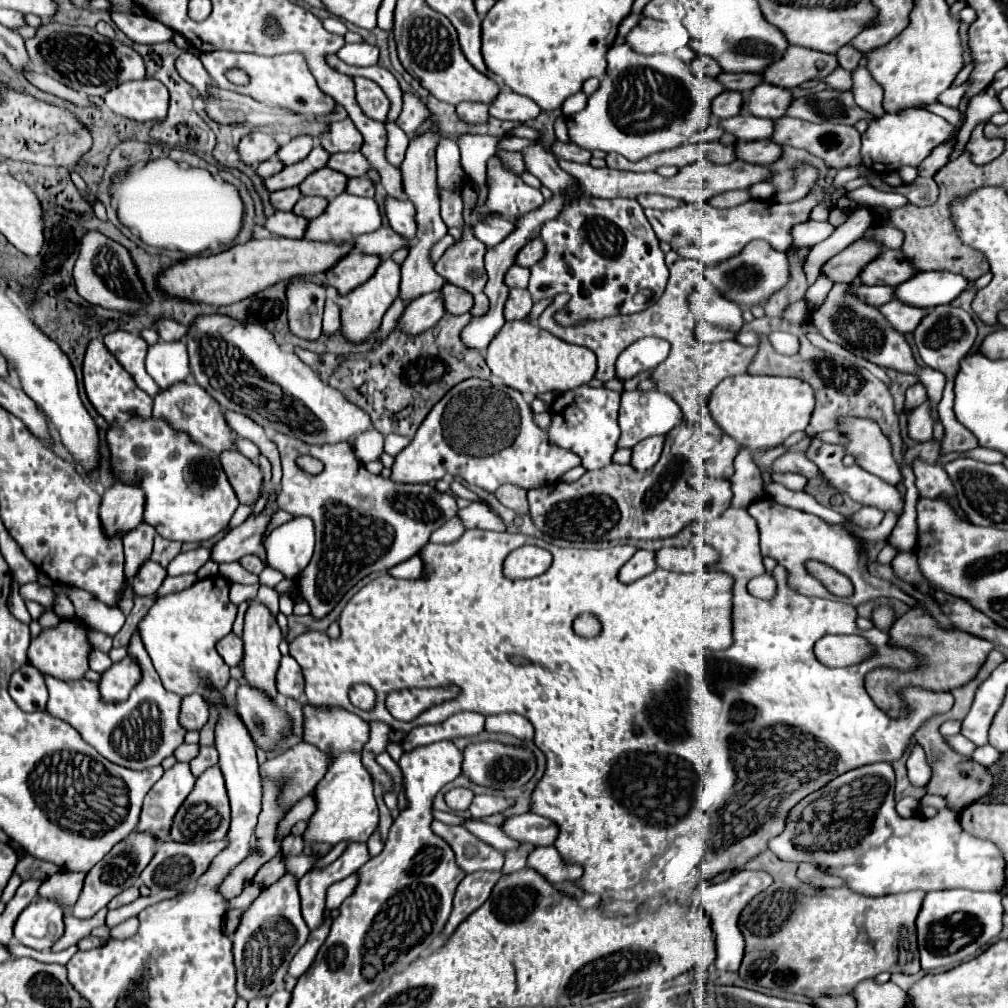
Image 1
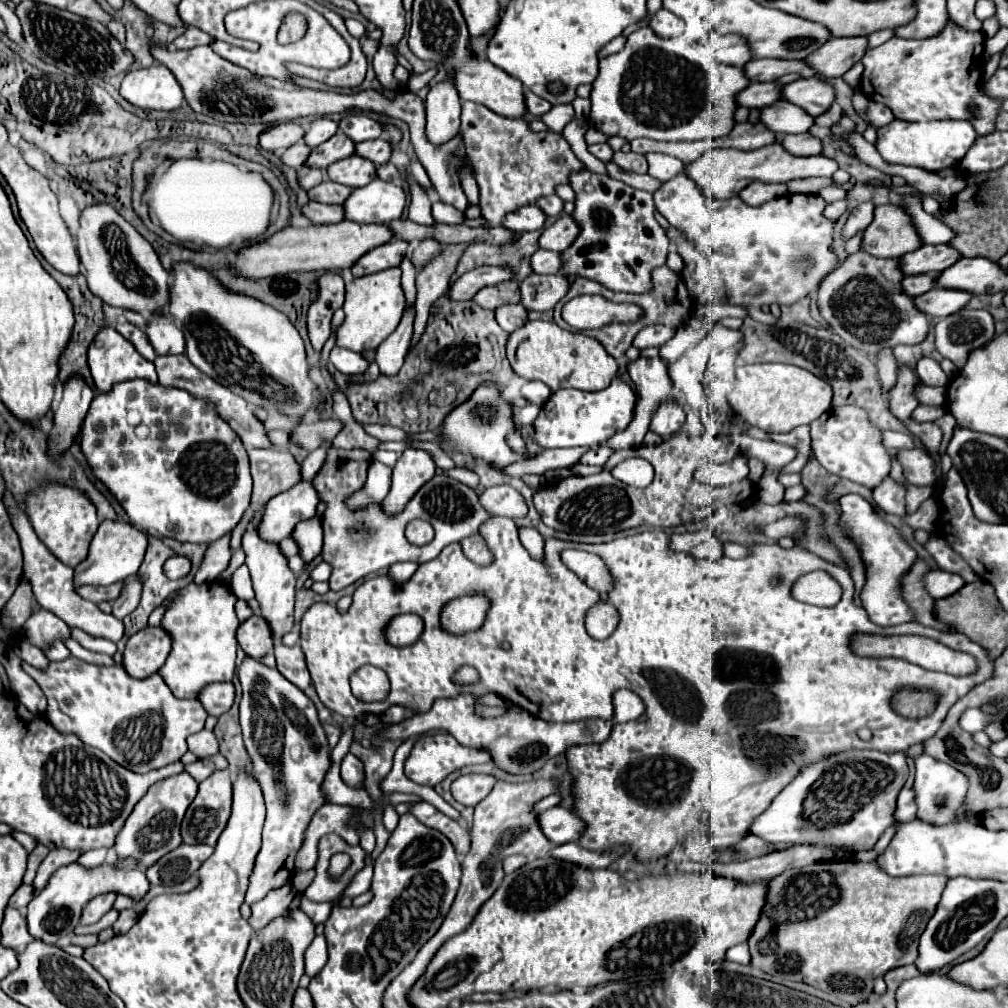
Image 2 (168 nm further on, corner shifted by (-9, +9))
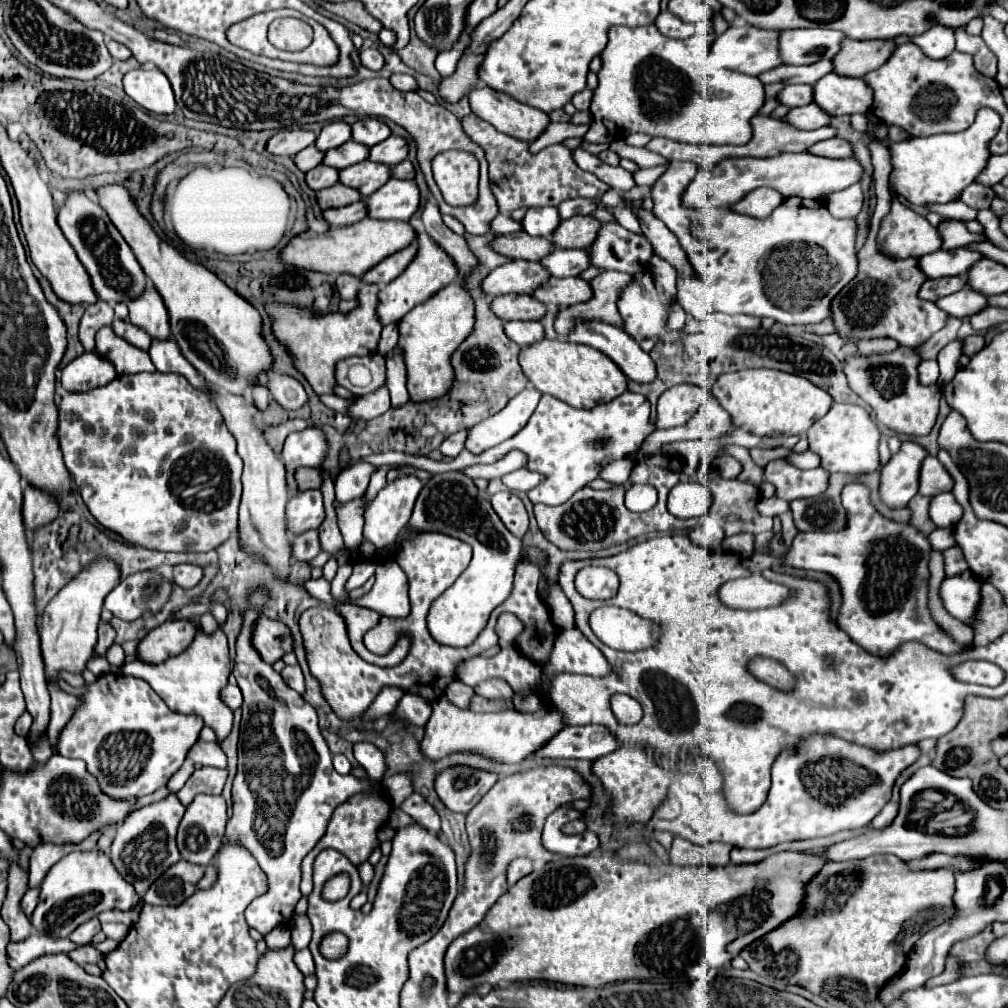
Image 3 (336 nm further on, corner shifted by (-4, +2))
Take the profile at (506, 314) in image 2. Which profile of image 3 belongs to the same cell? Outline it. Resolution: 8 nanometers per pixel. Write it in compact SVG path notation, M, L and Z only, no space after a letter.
M506 322L504 330L506 330L506 336L512 338L522 348L532 346L534 342L544 338L544 328L540 322Z

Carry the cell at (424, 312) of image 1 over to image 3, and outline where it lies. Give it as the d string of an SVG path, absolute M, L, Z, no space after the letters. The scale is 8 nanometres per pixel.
M510 260L504 266L498 266L492 270L484 282L482 288L490 294L534 294L536 288L540 288L550 278L550 272L540 262L528 262L528 260Z

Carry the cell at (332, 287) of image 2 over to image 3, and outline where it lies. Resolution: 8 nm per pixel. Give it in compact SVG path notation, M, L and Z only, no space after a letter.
M342 274L342 276L336 280L336 288L338 288L338 292L340 292L340 296L342 296L344 300L356 298L356 296L358 296L358 288L360 288L360 278L350 276L350 274Z

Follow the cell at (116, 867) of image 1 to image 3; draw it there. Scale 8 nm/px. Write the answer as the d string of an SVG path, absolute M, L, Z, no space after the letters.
M92 918L90 922L86 922L86 924L78 926L78 930L74 930L74 932L70 934L70 940L72 940L76 946L86 946L86 944L90 944L92 936L98 934L98 932L100 932L100 922L98 922L98 918Z

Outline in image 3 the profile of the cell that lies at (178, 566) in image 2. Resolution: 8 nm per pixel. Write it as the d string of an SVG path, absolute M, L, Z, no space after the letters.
M178 564L174 566L174 582L182 588L194 588L204 576L204 570L194 564Z

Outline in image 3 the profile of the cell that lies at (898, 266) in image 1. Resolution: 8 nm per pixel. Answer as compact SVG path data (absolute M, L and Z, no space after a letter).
M956 248L956 250L938 250L936 254L926 254L920 258L922 272L926 272L930 278L942 278L942 276L958 276L966 274L974 262L982 260L984 256L970 248Z

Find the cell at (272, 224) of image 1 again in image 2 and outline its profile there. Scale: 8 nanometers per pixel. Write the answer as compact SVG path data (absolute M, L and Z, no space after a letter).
M309 201L307 205L301 207L301 213L315 225L343 221L343 205L323 205L323 203Z

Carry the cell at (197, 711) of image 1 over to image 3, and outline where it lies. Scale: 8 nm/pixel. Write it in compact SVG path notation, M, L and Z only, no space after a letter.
M228 684L224 690L222 690L222 700L232 708L232 710L236 710L236 708L240 708L242 706L242 692L240 692L240 688L234 684Z

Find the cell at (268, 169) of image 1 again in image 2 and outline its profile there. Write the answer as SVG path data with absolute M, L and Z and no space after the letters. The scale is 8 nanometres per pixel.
M295 143L291 149L285 149L285 153L281 153L281 161L287 165L287 167L293 167L293 169L299 169L307 155L309 155L309 147L305 143Z

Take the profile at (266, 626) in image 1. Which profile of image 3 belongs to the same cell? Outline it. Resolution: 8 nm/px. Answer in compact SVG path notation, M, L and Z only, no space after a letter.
M210 388L208 396L214 400L218 410L222 412L228 430L238 442L238 454L244 460L242 474L242 502L240 502L240 540L246 552L260 552L266 562L274 568L276 574L286 576L290 570L290 554L286 554L288 538L286 538L286 502L290 498L290 490L286 490L286 468L284 462L276 456L276 452L266 442L260 428L260 410L254 402L244 396L222 392L218 388Z

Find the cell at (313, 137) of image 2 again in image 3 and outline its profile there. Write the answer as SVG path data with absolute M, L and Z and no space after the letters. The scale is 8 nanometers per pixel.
M338 120L338 122L326 124L314 144L316 144L318 150L326 152L326 150L332 150L332 148L342 146L350 138L352 138L352 126L348 122L344 122L344 120Z

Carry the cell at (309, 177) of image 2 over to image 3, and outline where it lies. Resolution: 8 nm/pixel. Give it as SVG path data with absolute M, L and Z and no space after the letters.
M320 164L320 166L306 172L306 182L312 190L322 190L322 188L332 186L332 184L338 182L338 170L332 168L332 166Z

